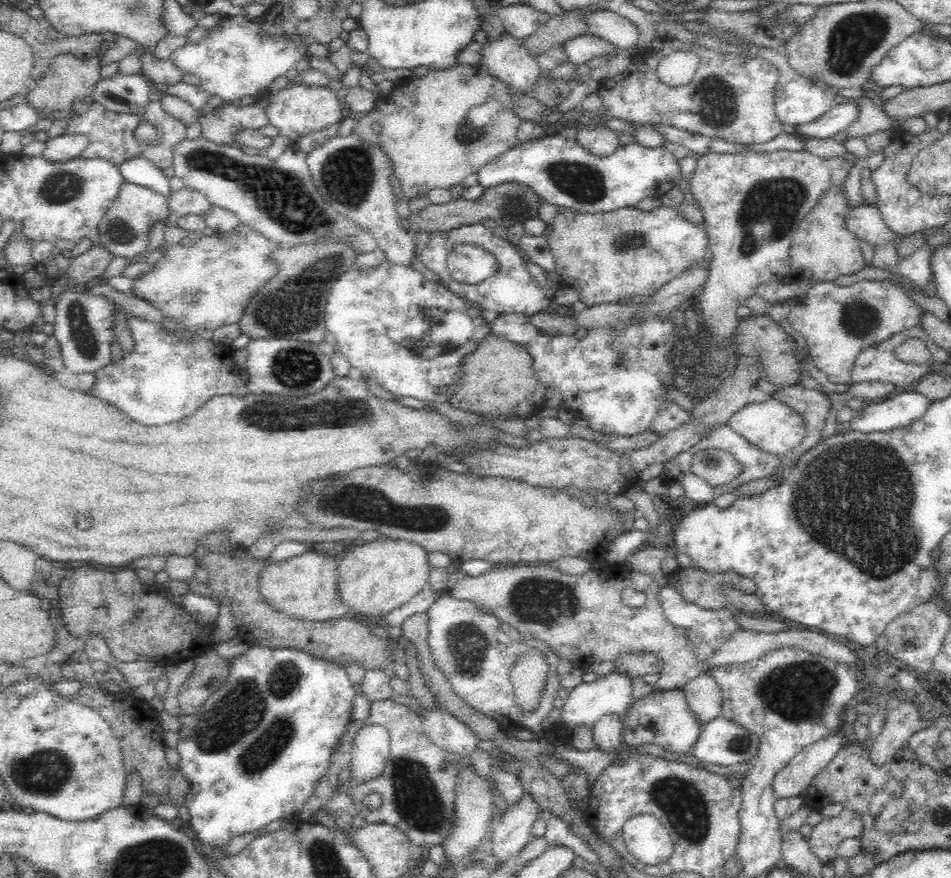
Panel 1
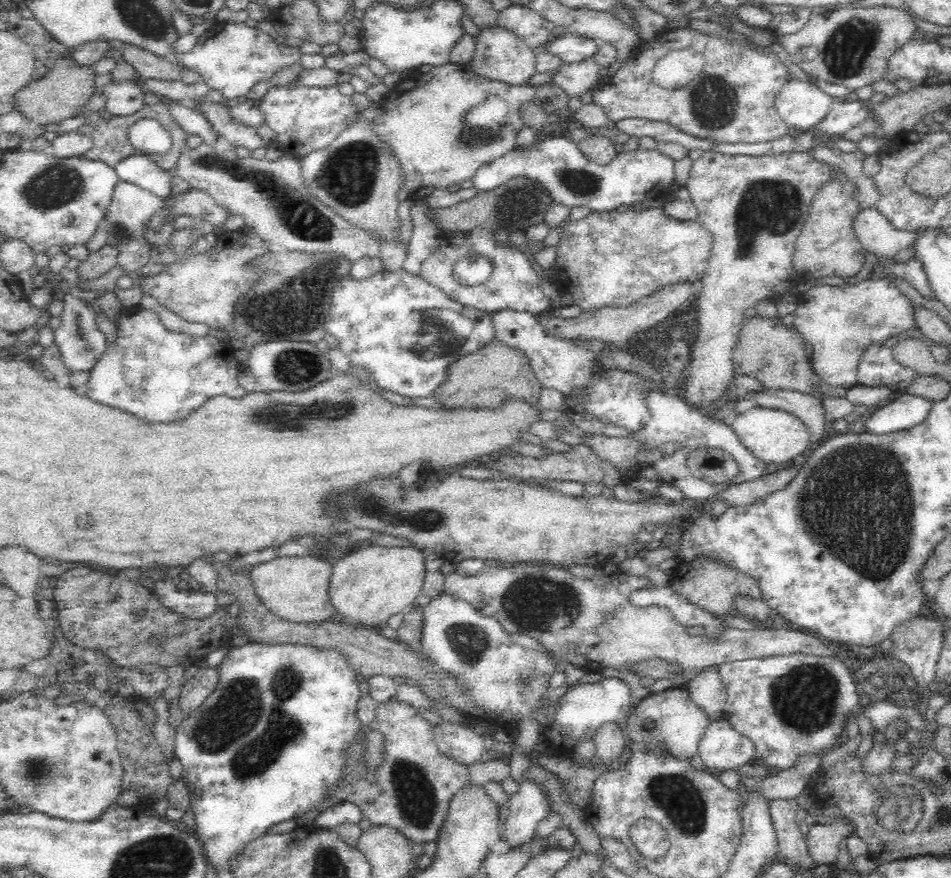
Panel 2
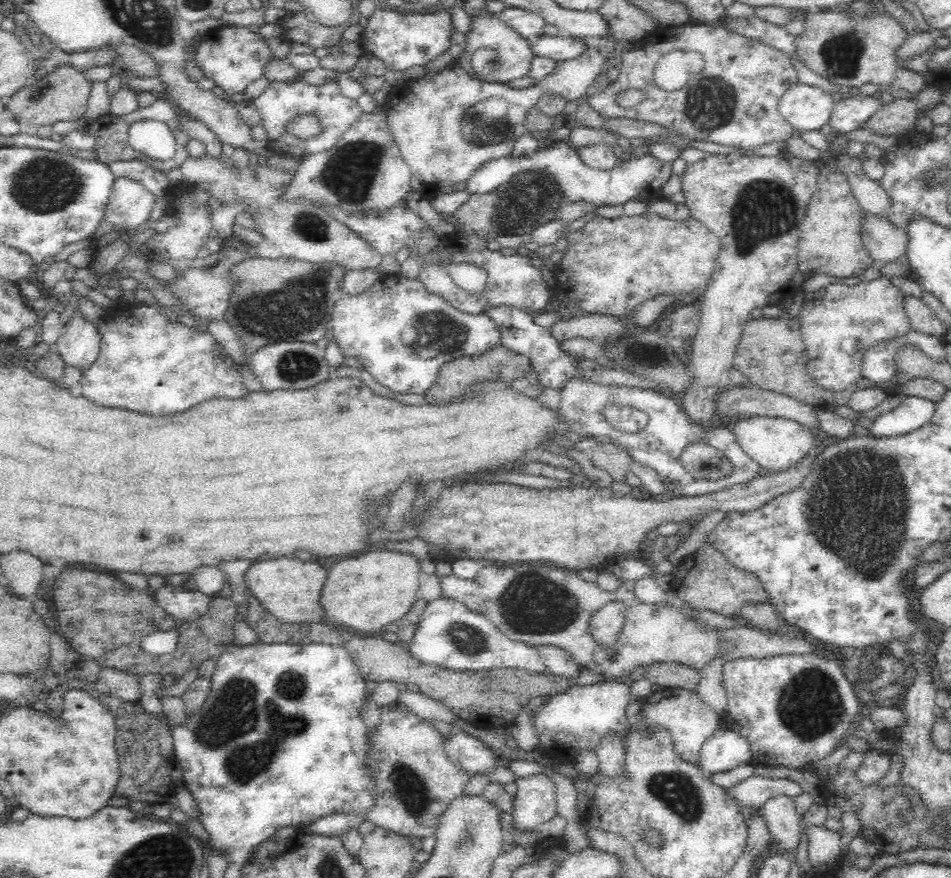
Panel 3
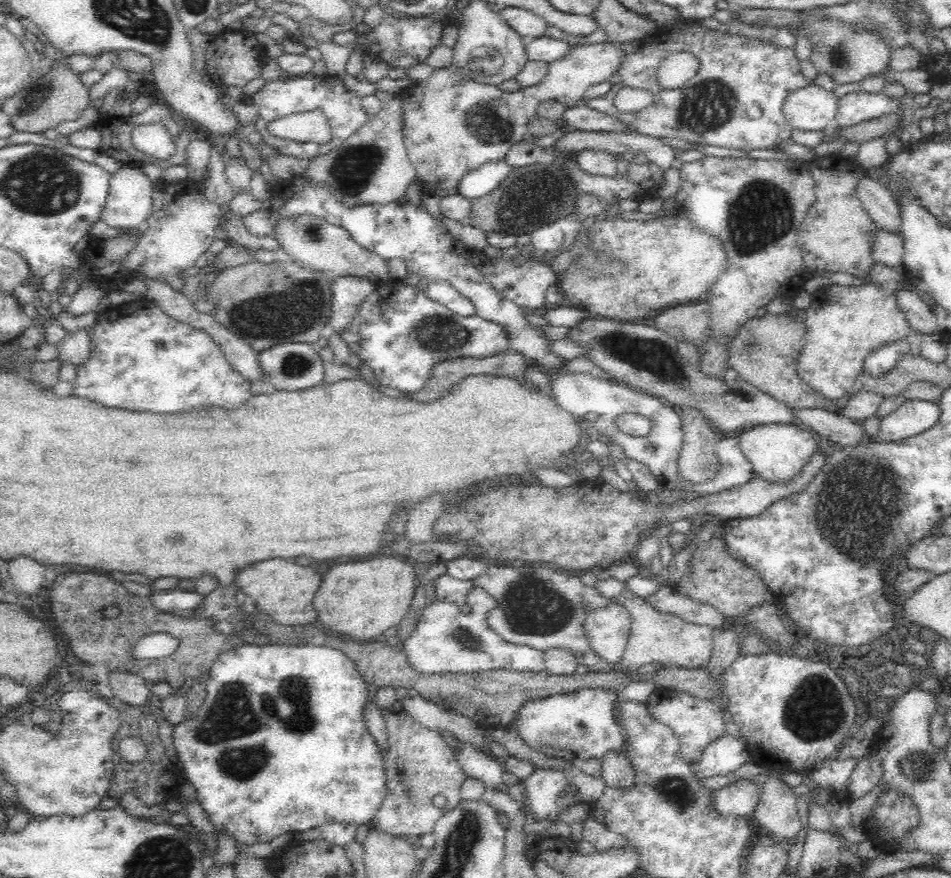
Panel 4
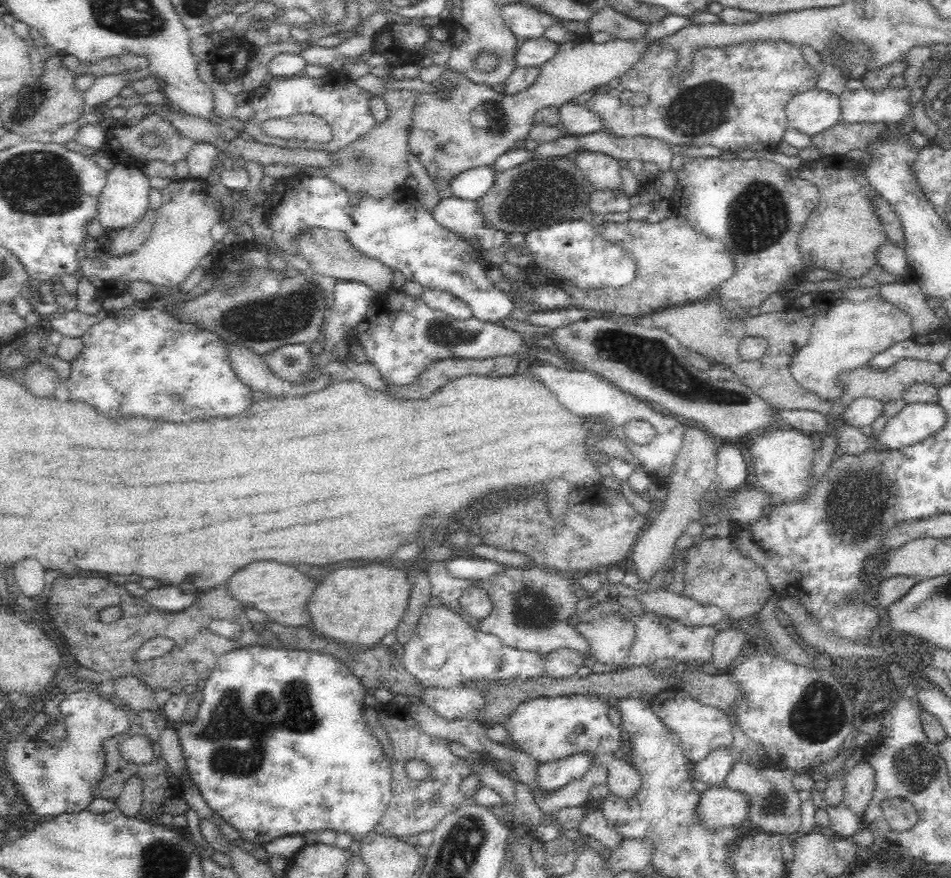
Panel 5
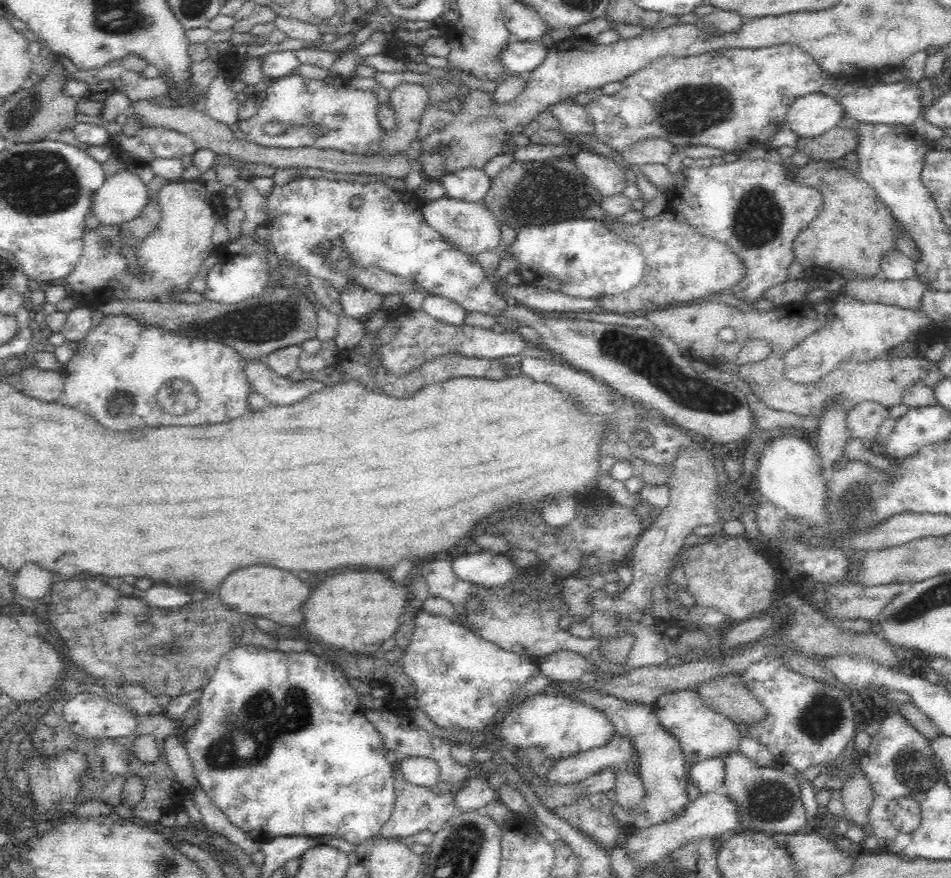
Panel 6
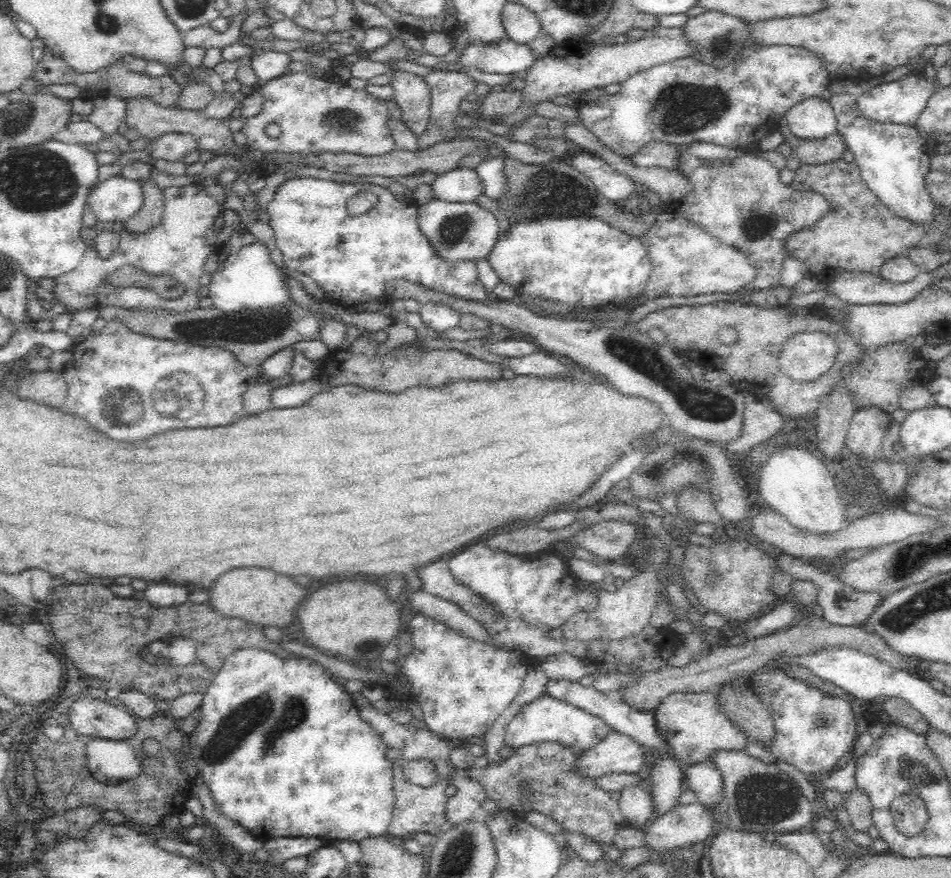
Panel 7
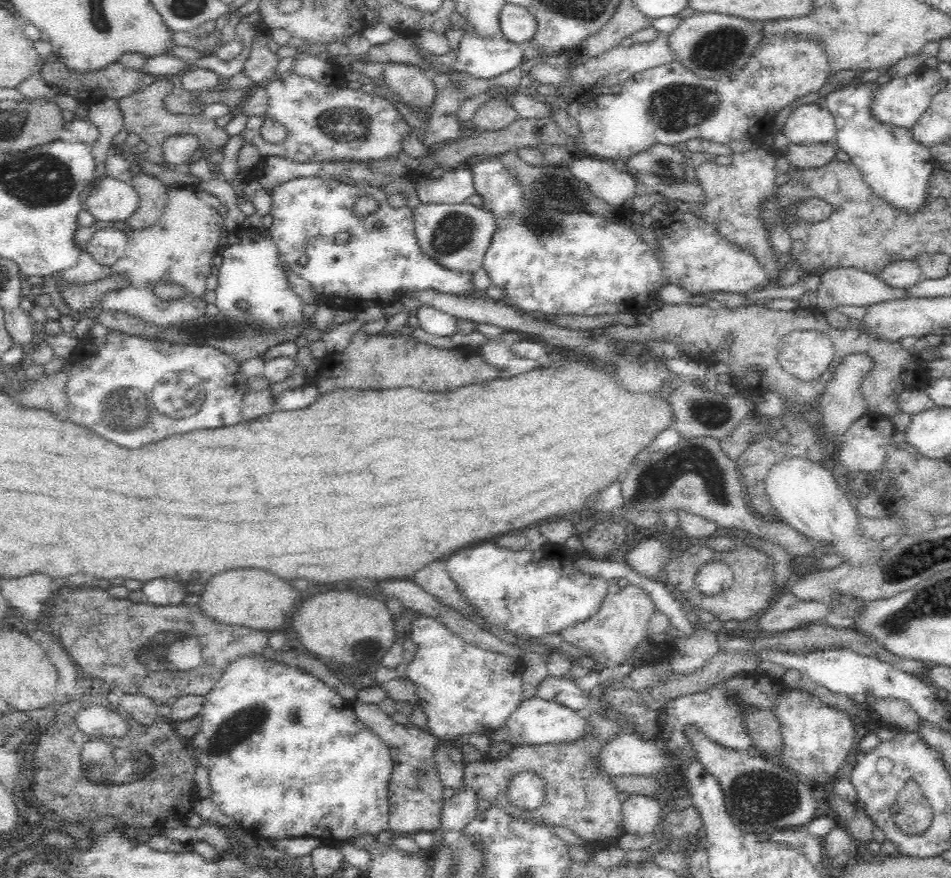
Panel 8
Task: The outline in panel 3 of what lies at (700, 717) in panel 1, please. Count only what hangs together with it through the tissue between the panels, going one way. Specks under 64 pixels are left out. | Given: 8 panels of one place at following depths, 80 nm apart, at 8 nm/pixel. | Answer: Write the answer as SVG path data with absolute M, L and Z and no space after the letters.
M720 656L708 662L700 670L700 680L695 684L695 695L721 717L727 709L727 694L723 684L723 666L727 662L720 660Z

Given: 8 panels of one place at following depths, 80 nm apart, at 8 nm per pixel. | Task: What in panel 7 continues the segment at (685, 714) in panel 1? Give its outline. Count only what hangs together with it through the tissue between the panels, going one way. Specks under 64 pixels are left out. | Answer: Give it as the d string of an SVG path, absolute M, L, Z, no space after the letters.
M671 692L654 708L658 729L670 741L684 767L709 761L712 755L723 751L745 750L750 742L747 734L740 730L727 716L724 716L715 703L713 692Z

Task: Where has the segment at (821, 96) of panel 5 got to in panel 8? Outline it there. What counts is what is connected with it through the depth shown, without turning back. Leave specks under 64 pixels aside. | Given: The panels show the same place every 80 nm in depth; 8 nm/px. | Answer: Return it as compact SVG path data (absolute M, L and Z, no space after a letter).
M800 104L790 111L782 132L790 142L826 142L836 137L834 115L824 104Z

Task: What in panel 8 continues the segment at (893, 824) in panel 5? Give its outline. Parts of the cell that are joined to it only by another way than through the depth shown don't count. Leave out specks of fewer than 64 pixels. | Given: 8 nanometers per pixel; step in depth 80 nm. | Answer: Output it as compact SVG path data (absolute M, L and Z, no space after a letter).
M910 782L892 804L893 820L903 834L922 835L933 820L933 810L916 783Z

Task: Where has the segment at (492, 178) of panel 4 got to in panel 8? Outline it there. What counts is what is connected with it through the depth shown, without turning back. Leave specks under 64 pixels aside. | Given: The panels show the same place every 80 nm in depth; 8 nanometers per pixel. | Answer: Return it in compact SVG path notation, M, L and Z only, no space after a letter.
M470 163L444 172L437 179L422 175L414 187L422 203L464 203L472 194L476 194Z

